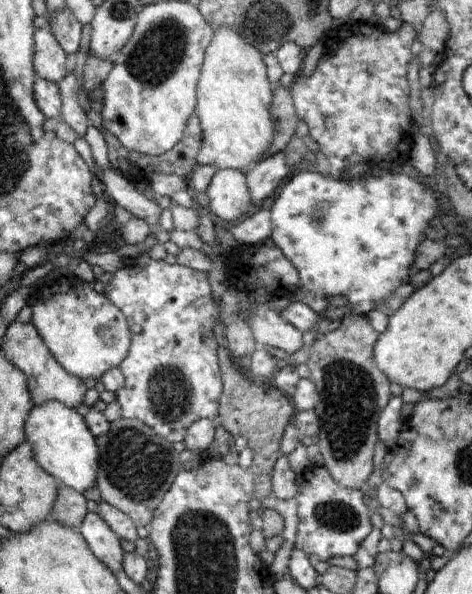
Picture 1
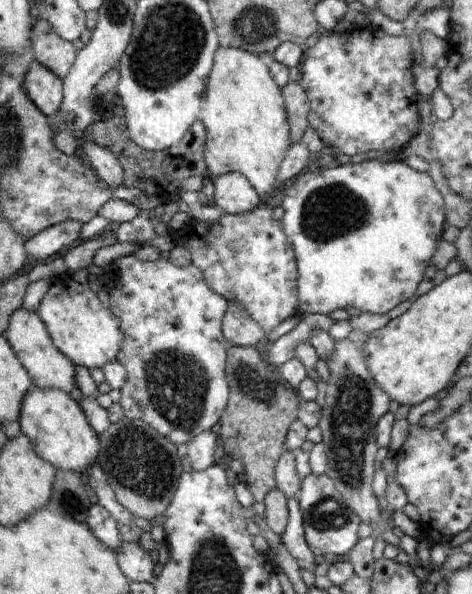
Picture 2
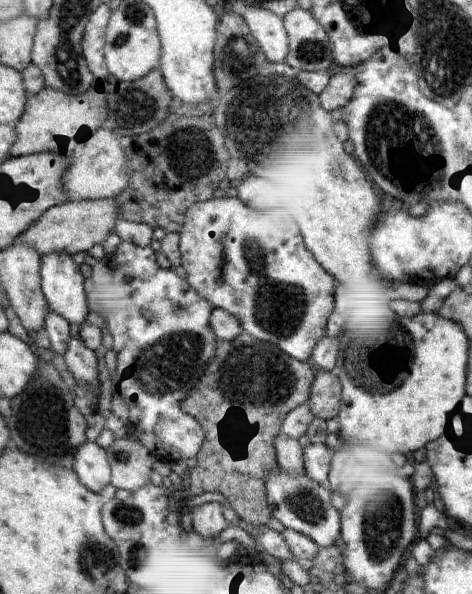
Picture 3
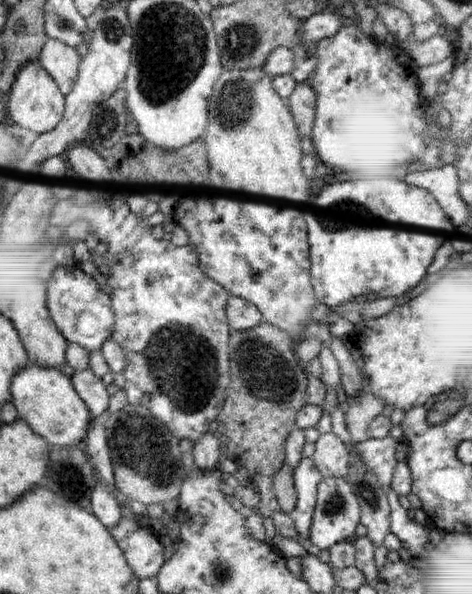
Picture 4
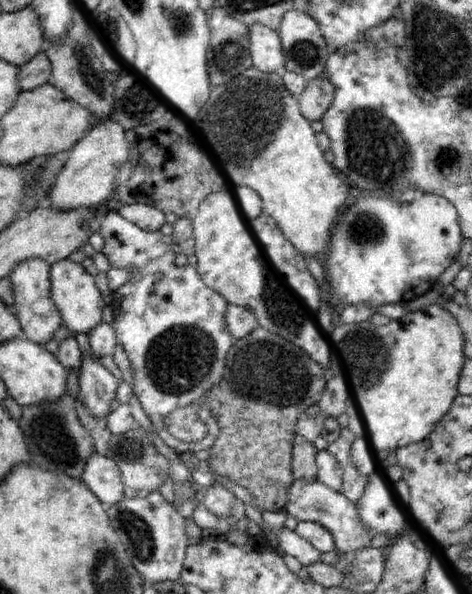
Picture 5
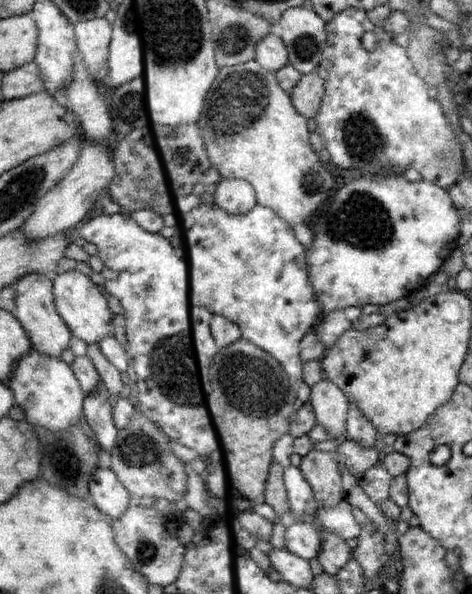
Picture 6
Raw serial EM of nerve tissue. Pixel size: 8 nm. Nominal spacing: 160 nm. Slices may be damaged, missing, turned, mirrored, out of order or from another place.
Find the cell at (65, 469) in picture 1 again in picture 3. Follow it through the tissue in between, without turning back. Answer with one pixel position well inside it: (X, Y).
(10, 366)

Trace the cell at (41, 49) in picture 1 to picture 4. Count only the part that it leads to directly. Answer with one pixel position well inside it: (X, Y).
(62, 63)

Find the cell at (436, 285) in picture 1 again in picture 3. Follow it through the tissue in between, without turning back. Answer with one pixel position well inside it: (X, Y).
(403, 379)

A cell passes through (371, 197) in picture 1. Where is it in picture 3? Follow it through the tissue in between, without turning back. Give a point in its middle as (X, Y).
(423, 251)

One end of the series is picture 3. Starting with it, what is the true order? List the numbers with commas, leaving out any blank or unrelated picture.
3, 5, 6, 4, 2, 1

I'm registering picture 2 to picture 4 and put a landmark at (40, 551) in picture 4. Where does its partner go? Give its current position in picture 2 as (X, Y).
(39, 558)

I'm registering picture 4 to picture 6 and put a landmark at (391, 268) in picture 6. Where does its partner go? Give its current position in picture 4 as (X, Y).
(401, 252)

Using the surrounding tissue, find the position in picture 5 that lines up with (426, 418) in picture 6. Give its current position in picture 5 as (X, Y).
(420, 425)

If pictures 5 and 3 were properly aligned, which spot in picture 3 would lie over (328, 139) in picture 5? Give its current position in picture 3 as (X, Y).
(337, 133)

